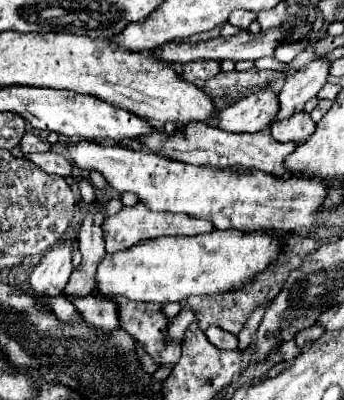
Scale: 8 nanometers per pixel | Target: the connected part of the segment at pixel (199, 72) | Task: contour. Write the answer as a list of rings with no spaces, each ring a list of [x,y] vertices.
[[[198,59],[198,61],[190,61],[182,67],[182,77],[186,81],[192,81],[196,85],[202,85],[206,79],[214,77],[220,73],[220,61],[214,59]]]

